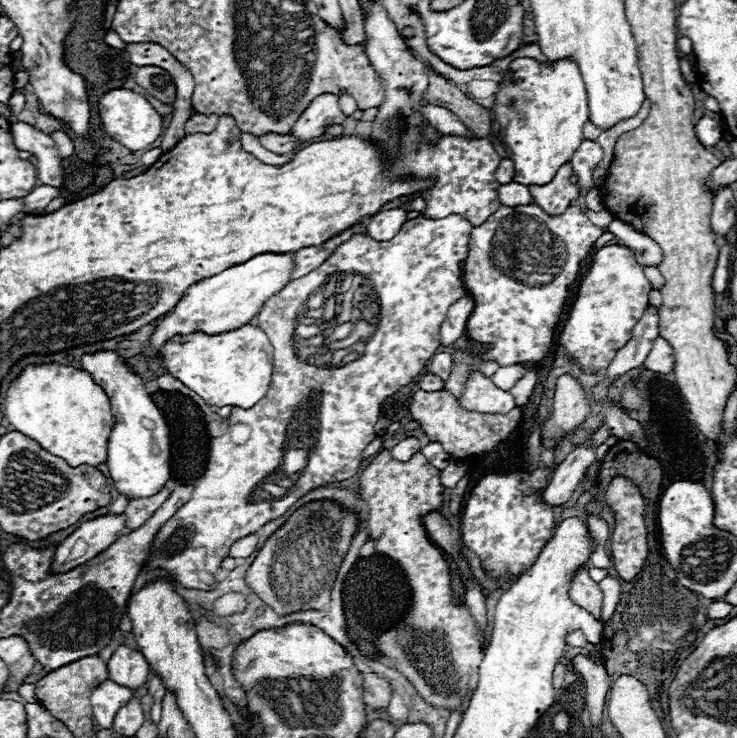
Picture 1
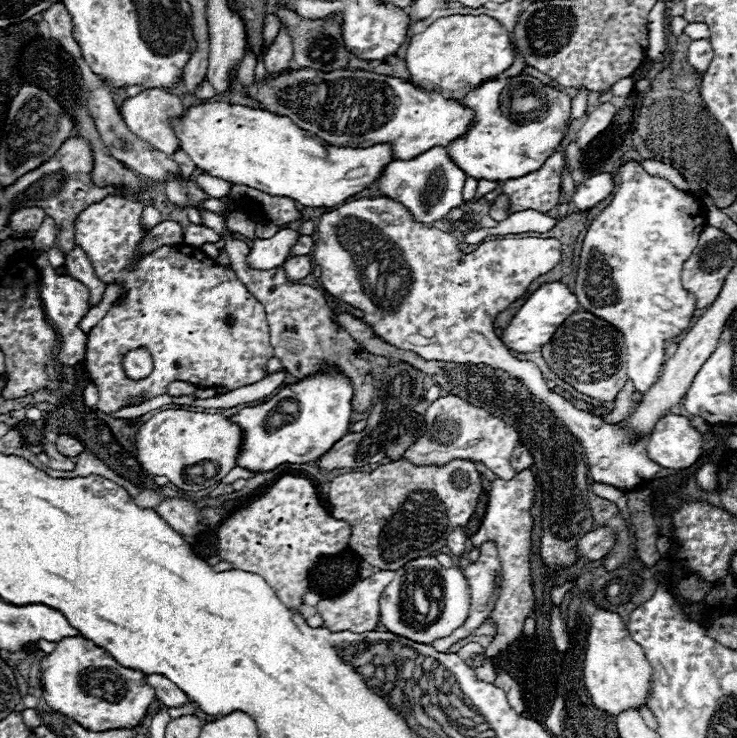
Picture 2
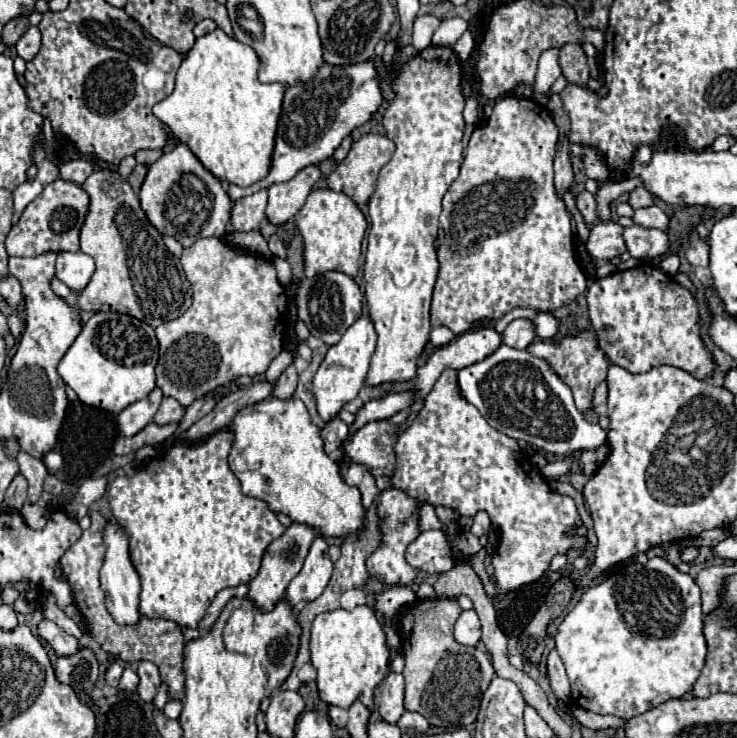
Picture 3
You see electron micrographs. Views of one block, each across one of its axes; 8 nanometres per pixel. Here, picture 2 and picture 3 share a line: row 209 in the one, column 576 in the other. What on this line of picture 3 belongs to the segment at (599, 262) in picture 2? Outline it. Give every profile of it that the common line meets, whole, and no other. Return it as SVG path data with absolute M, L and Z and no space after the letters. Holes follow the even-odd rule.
M652 558L646 564L630 562L616 572L618 574L608 576L604 582L584 592L580 602L558 626L554 640L566 666L576 704L596 714L634 718L670 698L682 698L698 680L706 660L700 588L666 558Z

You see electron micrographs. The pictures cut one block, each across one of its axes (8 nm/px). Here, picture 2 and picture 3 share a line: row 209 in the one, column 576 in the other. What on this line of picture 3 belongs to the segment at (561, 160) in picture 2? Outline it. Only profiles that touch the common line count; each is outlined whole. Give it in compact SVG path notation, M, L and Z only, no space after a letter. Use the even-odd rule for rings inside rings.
M446 368L430 394L424 398L424 408L416 416L414 424L398 436L394 446L396 452L396 468L390 476L390 488L406 492L414 500L430 502L434 506L444 506L456 510L460 516L474 516L476 512L488 512L492 526L500 530L500 542L492 556L496 586L502 592L518 590L534 580L538 580L550 566L550 560L556 554L568 554L576 550L584 554L586 550L586 536L574 532L582 526L582 520L576 512L574 500L552 492L542 474L524 458L520 446L514 438L494 430L472 406L458 386L458 370Z

